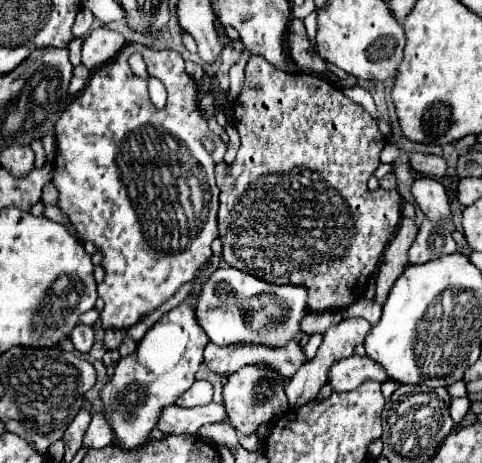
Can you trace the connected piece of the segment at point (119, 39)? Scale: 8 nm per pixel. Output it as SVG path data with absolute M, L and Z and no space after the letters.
M107 27L91 31L83 41L83 55L81 63L93 71L117 57L117 53L127 45L125 37L117 31L111 31Z

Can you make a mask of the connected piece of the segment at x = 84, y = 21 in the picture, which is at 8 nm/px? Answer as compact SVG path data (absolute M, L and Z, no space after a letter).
M81 9L79 13L77 13L77 21L75 21L75 25L73 25L73 35L75 37L85 37L85 33L89 33L89 29L91 29L91 23L93 23L93 15L89 13L89 9Z

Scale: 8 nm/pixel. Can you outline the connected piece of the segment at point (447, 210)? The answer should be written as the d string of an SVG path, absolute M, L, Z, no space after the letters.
M417 177L411 185L411 193L429 221L433 223L453 221L449 197L445 193L445 187L437 179Z

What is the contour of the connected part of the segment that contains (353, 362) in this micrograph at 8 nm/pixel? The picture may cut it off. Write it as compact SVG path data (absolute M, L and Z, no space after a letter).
M351 355L351 357L345 357L329 367L327 383L331 385L331 389L335 393L341 393L341 391L357 389L367 379L383 383L385 381L383 367L375 365L369 357Z

